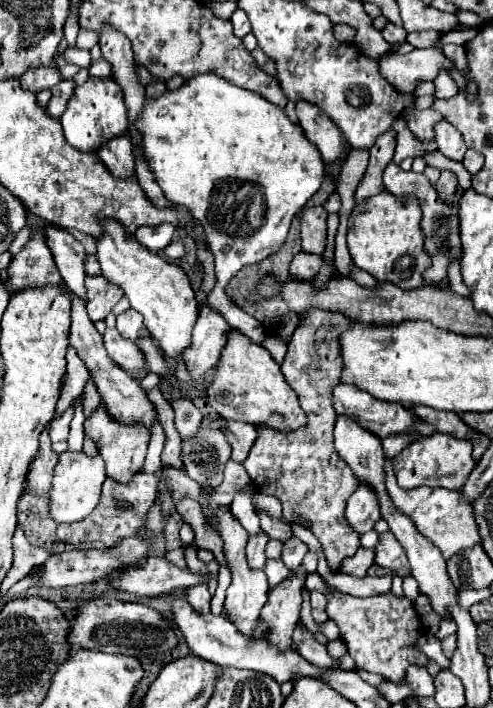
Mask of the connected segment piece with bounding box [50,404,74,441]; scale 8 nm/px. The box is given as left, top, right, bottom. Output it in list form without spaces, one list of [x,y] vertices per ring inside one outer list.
[[[71,404],[62,417],[58,417],[58,419],[54,419],[50,423],[50,439],[52,441],[64,441],[64,439],[68,439],[68,431],[70,431],[73,413],[74,405]]]

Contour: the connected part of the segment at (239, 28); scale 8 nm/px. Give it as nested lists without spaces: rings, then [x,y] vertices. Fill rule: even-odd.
[[[236,9],[234,11],[234,15],[230,17],[230,21],[232,21],[232,25],[234,25],[234,35],[238,37],[238,39],[242,39],[244,35],[248,35],[250,33],[250,21],[248,21],[248,17],[244,15],[244,11],[242,9]]]

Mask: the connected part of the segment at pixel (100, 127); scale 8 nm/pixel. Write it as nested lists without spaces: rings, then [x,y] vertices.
[[[90,77],[84,85],[78,85],[74,89],[74,95],[60,117],[60,123],[64,127],[66,141],[82,151],[82,153],[98,153],[98,149],[120,135],[128,133],[128,115],[126,115],[126,105],[122,97],[122,89],[114,83],[112,77]]]

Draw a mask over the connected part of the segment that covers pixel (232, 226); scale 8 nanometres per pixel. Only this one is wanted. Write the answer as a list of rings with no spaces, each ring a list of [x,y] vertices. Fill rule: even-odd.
[[[214,73],[196,75],[188,79],[184,87],[166,91],[160,99],[146,99],[146,107],[136,125],[144,137],[148,167],[166,199],[184,205],[200,221],[206,233],[208,247],[216,259],[216,285],[208,293],[208,305],[220,311],[234,329],[242,331],[254,343],[262,343],[266,337],[262,323],[234,305],[224,293],[226,283],[230,283],[244,265],[260,263],[282,247],[294,215],[310,201],[324,181],[320,151],[308,141],[302,127],[292,123],[274,103],[254,91],[236,87]]]

